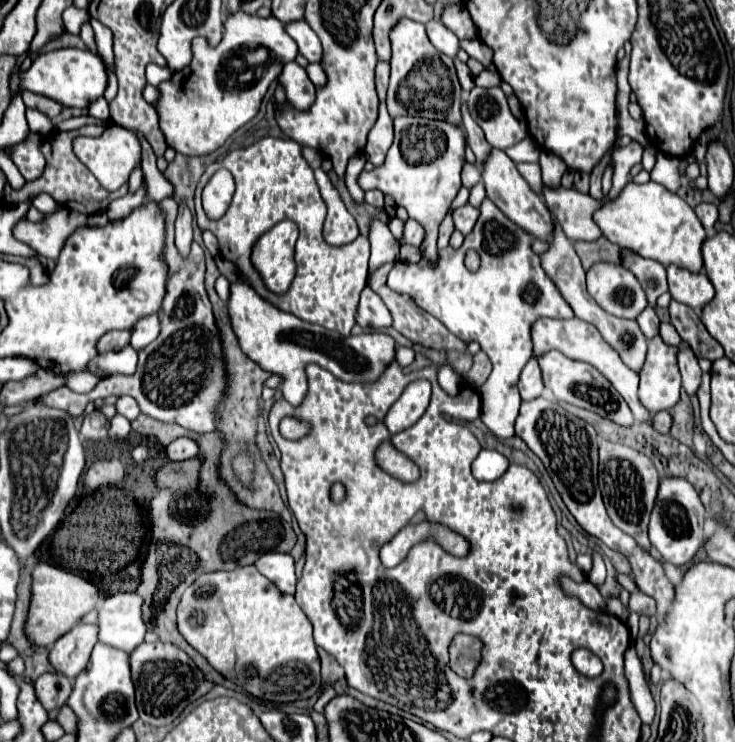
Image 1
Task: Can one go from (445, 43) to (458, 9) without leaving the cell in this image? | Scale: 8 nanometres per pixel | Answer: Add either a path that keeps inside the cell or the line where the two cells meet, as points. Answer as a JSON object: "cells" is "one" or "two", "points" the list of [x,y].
{"cells":"two","points":[[440,20],[447,28],[449,28],[449,30],[451,30],[452,33],[455,33],[457,35],[457,38],[459,38],[460,41]]}

